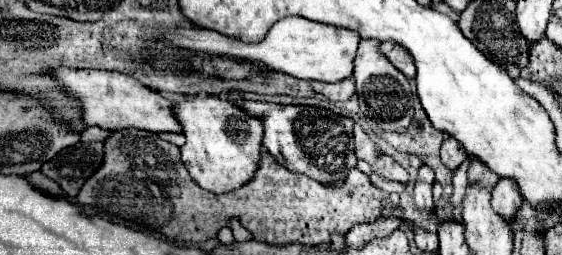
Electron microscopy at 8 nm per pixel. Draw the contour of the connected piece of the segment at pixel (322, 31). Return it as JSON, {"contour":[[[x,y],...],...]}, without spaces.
{"contour":[[[286,17],[270,27],[266,37],[258,43],[246,43],[242,39],[234,39],[228,35],[220,35],[216,31],[190,27],[190,29],[176,29],[164,35],[168,43],[208,55],[230,55],[238,59],[246,59],[250,63],[260,63],[272,71],[280,71],[292,75],[296,79],[306,81],[326,81],[336,83],[352,75],[356,49],[360,43],[360,35],[350,29],[340,29],[334,25],[316,23],[304,17]]]}

